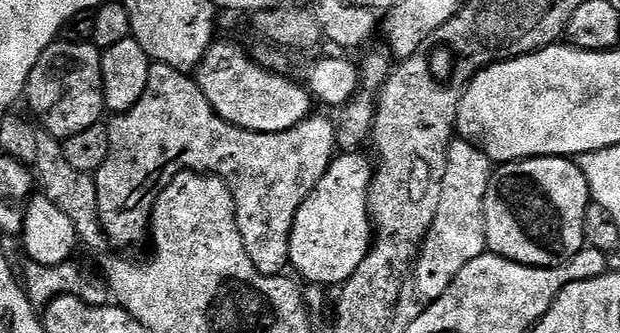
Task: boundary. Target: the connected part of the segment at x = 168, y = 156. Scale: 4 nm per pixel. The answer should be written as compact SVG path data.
M152 63L149 86L141 102L137 102L133 110L118 113L112 120L115 121L107 124L109 158L105 166L94 173L99 223L108 241L132 240L135 244L141 243L148 235L151 211L165 186L169 186L169 182L173 182L179 172L206 172L220 176L233 194L239 233L253 266L257 266L257 270L266 276L278 276L288 267L289 238L297 210L301 210L301 202L309 198L313 186L321 182L325 170L337 155L336 121L331 116L312 114L284 132L250 132L219 117L213 106L209 106L209 98L201 94L198 83L188 73Z

